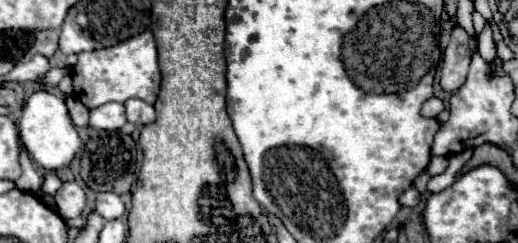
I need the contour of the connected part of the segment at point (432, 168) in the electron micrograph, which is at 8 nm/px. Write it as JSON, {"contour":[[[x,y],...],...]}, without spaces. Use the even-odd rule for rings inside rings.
{"contour":[[[433,156],[431,158],[431,162],[429,162],[429,166],[427,166],[427,172],[429,172],[429,176],[439,176],[439,174],[443,174],[445,172],[445,168],[447,168],[447,158],[439,158],[439,156]]]}

